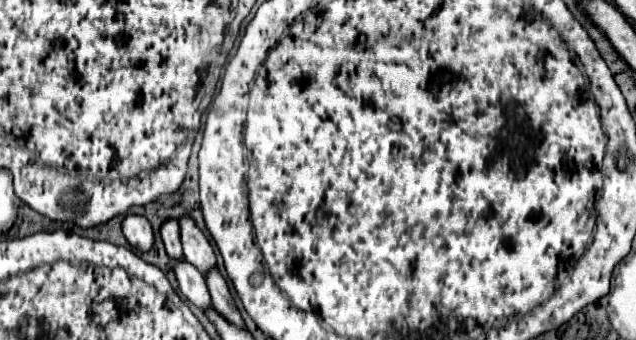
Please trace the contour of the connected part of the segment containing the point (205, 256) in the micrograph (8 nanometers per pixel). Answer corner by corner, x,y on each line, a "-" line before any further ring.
185,214
179,218
181,226
181,244
183,244
183,256
191,260
199,268
199,272
207,272
207,268
215,266
215,252
205,238
205,234
197,228
195,220

